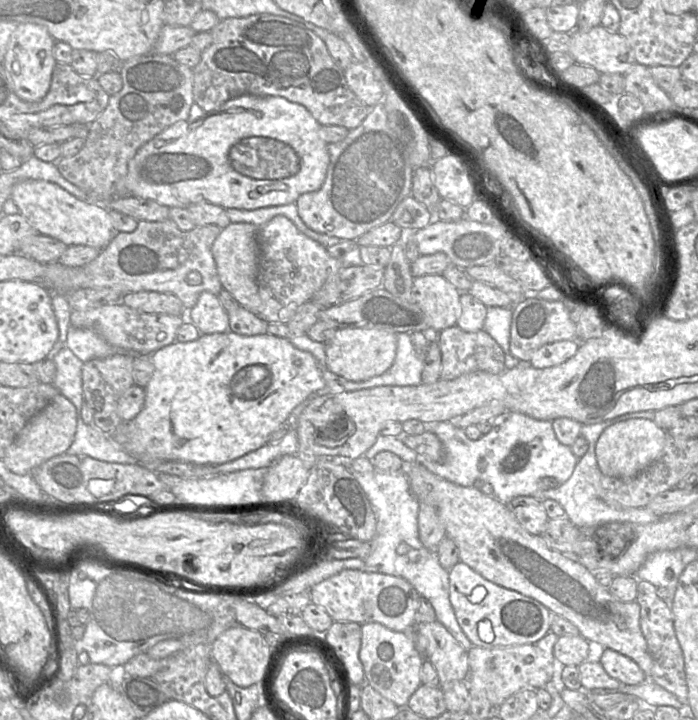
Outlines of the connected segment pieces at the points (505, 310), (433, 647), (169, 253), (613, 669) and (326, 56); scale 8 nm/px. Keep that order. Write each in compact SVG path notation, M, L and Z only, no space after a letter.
M487 307L483 326L486 331L501 346L505 355L505 368L511 369L520 361L510 352L510 326L512 307Z
M437 620L416 625L416 631L427 639L426 658L435 668L439 687L466 681L469 676L467 650Z
M170 219L159 222L138 221L137 228L133 232L117 232L93 261L79 267L80 271L71 278L72 288L112 288L121 293L139 291L169 293L177 296L183 303L185 312L188 312L197 303L200 293L207 291L218 296L223 289L212 254L213 242L220 232L221 228L216 225L182 231Z
M604 649L599 663L610 677L621 684L637 685L647 679L635 661L612 649Z
M255 14L225 18L210 32L212 44L202 51L200 62L192 68L194 102L205 112L243 94L280 96L303 105L320 125L338 125L351 130L358 127L373 108L361 102L351 91L344 70L333 60L325 42L299 22L283 16Z

